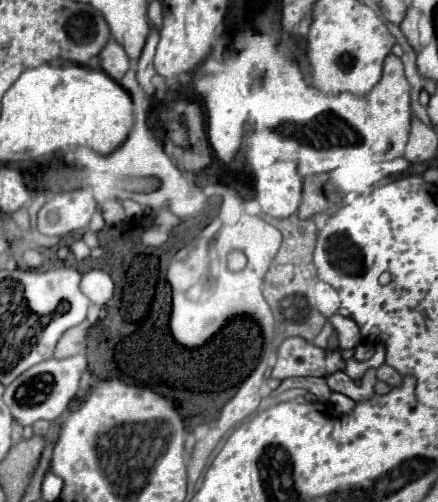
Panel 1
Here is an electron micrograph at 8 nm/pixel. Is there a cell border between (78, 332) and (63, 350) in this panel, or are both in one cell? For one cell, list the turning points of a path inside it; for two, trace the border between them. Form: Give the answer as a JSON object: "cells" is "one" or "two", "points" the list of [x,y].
{"cells":"one","points":[[68,340]]}

